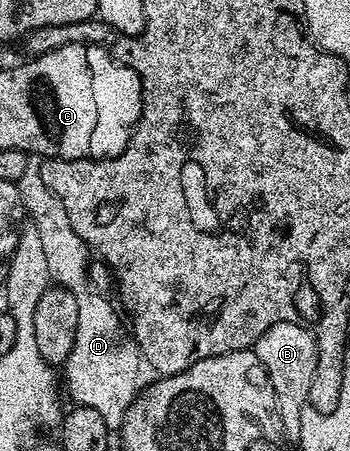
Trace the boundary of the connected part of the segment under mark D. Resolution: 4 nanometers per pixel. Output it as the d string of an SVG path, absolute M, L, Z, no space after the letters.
M32 161L28 169L24 169L24 177L20 177L17 183L18 195L22 199L22 211L36 225L51 280L57 281L76 296L78 324L72 351L68 353L64 364L66 387L77 406L96 409L96 413L104 417L107 428L118 429L122 426L127 408L134 403L140 390L138 345L128 337L127 332L126 335L122 332L123 320L116 307L114 312L113 305L102 295L86 295L86 262L92 259L91 252L86 242L72 229L64 201L60 201L60 197L56 197L56 193L44 185L38 168L39 164Z

